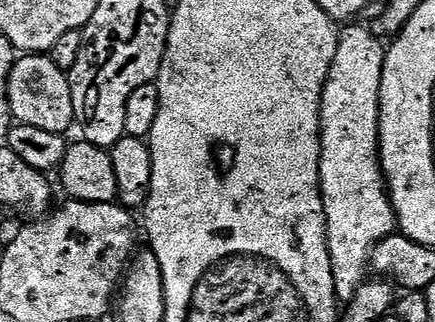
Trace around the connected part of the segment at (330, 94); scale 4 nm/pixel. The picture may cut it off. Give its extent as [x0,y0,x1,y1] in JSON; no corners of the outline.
[320,25,397,301]

